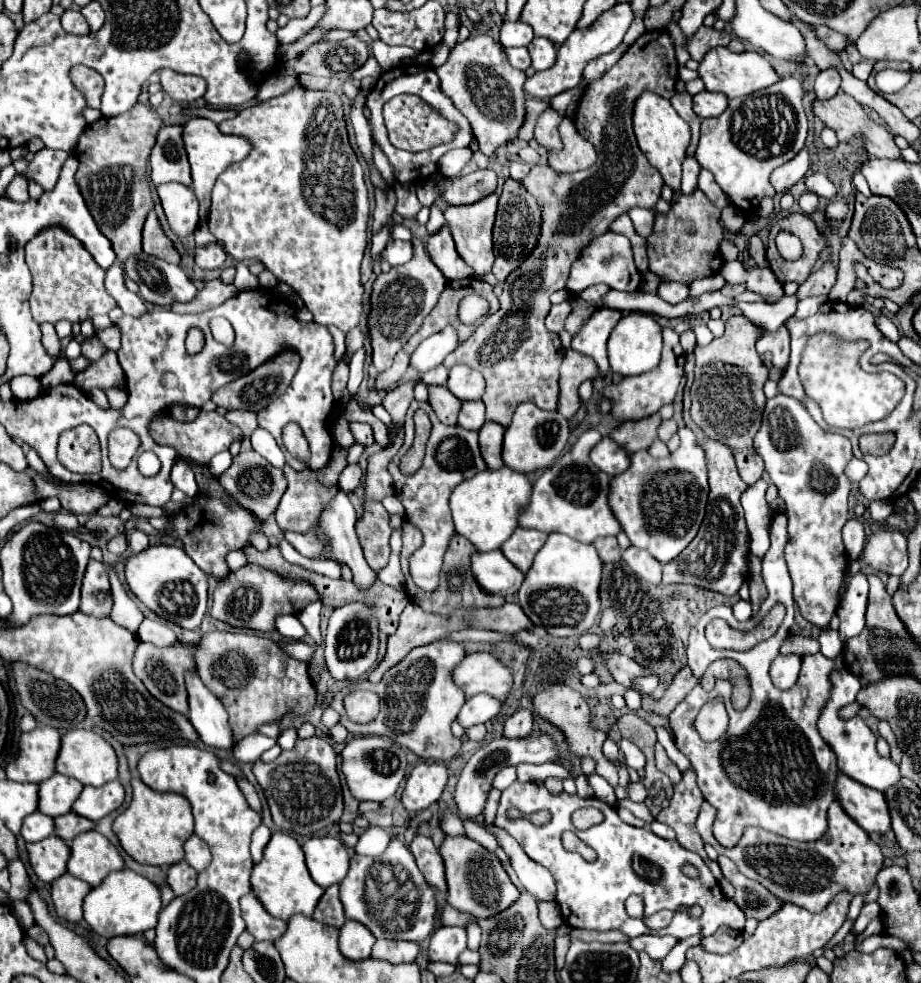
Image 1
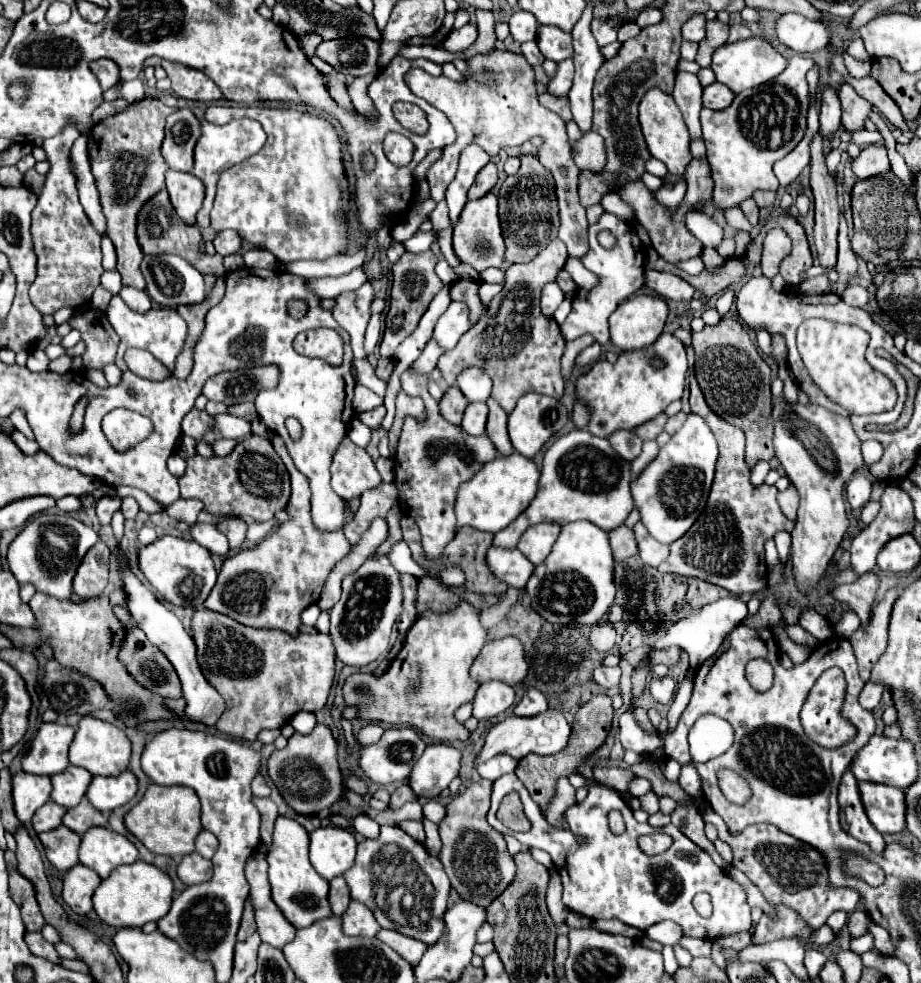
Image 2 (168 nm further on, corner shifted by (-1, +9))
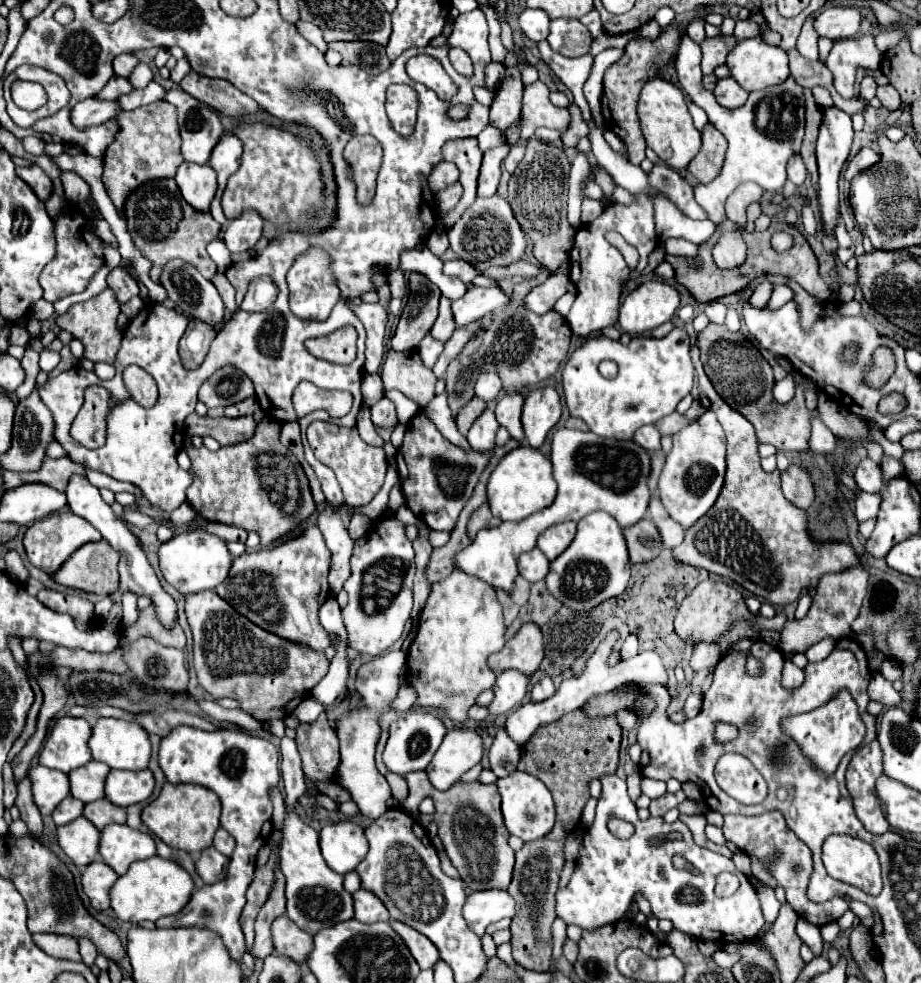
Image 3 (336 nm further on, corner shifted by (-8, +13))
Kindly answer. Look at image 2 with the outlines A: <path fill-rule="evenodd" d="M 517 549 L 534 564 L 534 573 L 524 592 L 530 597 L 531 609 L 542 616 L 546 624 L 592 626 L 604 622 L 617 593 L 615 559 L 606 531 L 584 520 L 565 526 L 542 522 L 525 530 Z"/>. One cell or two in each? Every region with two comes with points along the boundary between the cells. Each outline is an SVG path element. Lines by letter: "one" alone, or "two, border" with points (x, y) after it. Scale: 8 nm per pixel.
A: two, border (561, 526), (551, 550), (534, 567)

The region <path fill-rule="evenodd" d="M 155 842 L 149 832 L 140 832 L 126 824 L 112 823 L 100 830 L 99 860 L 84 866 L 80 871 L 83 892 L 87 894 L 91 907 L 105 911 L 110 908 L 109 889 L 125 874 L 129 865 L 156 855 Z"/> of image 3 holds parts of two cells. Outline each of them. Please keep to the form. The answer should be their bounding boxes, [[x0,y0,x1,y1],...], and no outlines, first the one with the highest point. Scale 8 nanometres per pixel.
[[99,823,156,876],[80,860,119,911]]

